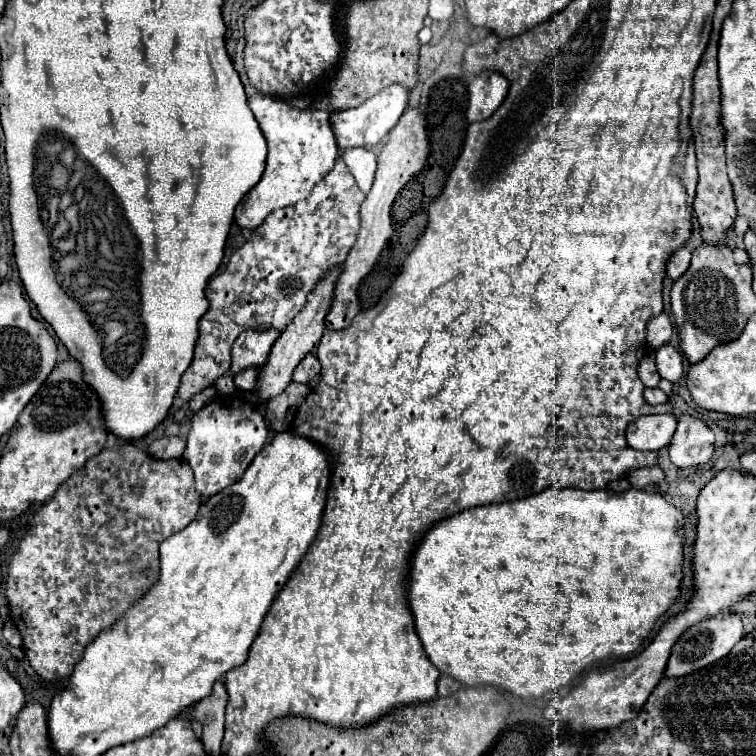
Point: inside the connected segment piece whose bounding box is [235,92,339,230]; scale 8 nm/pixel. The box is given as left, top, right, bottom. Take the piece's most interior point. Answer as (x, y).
(302, 149)

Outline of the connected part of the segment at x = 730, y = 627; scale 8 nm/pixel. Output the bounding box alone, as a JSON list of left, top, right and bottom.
[665,614,743,676]

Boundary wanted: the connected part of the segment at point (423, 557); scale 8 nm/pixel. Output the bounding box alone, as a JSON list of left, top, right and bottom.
[407,488,683,698]

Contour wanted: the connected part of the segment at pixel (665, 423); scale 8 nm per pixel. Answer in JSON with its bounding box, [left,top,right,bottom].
[627,414,677,450]

